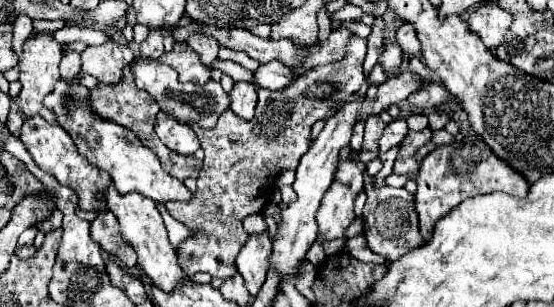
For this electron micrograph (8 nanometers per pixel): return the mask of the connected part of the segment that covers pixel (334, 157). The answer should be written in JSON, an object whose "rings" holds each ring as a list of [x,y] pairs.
{"rings":[[[358,97],[350,103],[344,103],[344,107],[340,107],[328,121],[326,127],[320,131],[318,139],[312,141],[310,149],[302,155],[300,165],[296,169],[296,181],[294,181],[294,191],[298,193],[298,201],[290,203],[284,211],[282,211],[282,223],[278,227],[278,235],[274,239],[274,249],[270,255],[270,269],[280,273],[280,279],[286,277],[288,273],[294,273],[298,263],[304,259],[308,247],[316,241],[318,235],[318,227],[316,227],[316,213],[322,205],[322,197],[328,191],[328,187],[332,185],[332,179],[336,175],[336,167],[340,163],[340,151],[344,147],[350,145],[350,137],[354,133],[354,125],[358,123],[358,113],[362,109],[364,97]]]}

